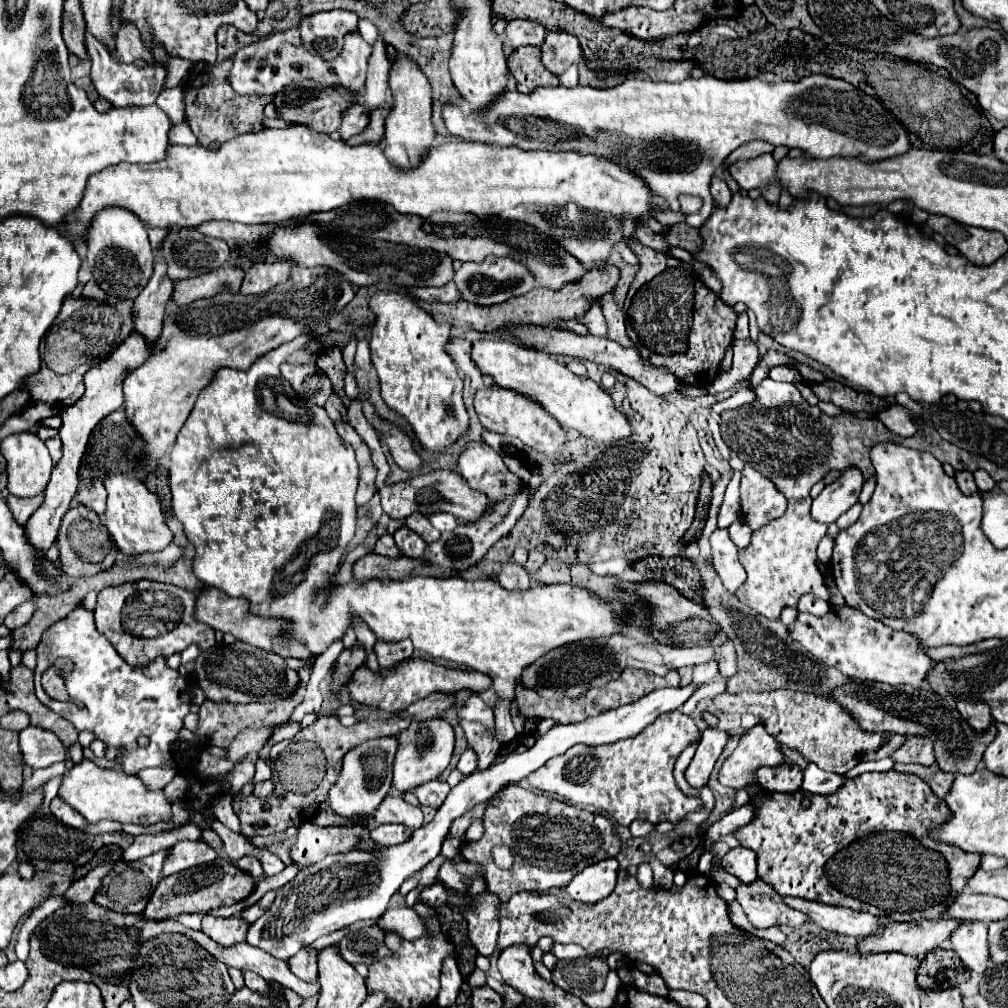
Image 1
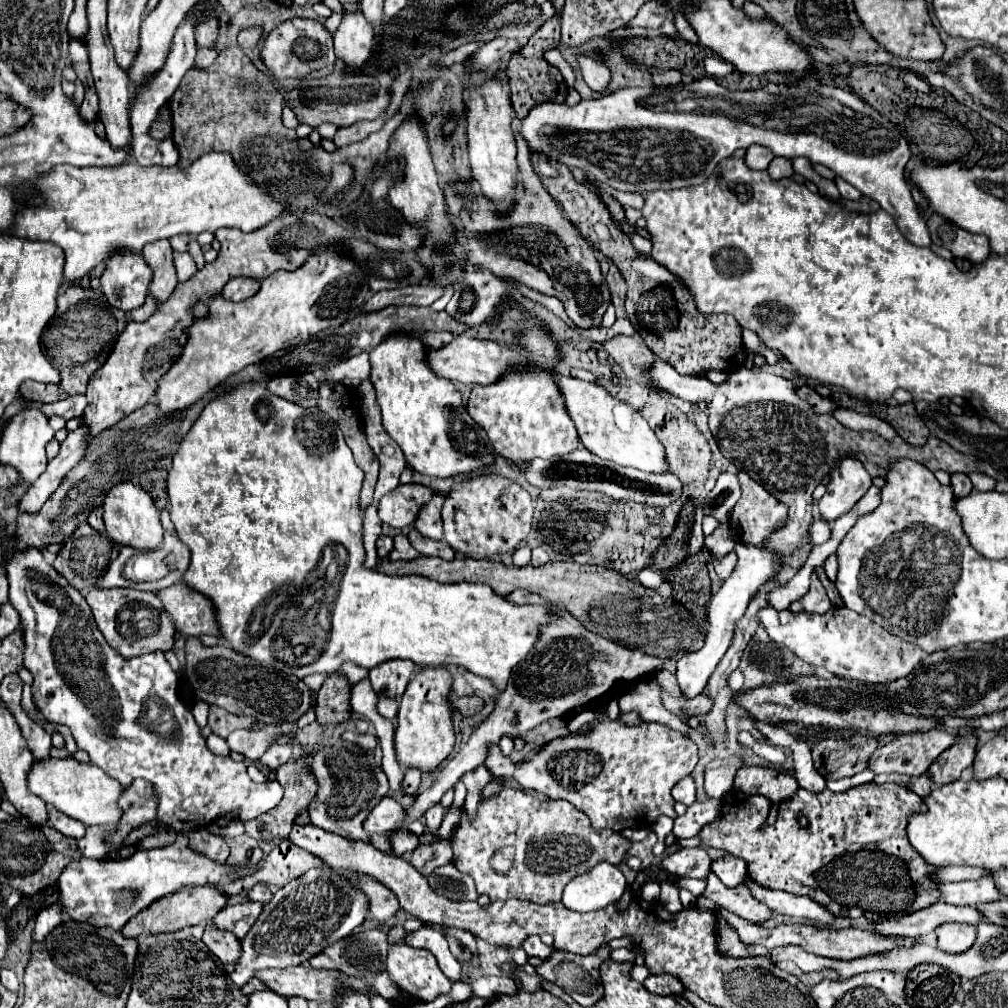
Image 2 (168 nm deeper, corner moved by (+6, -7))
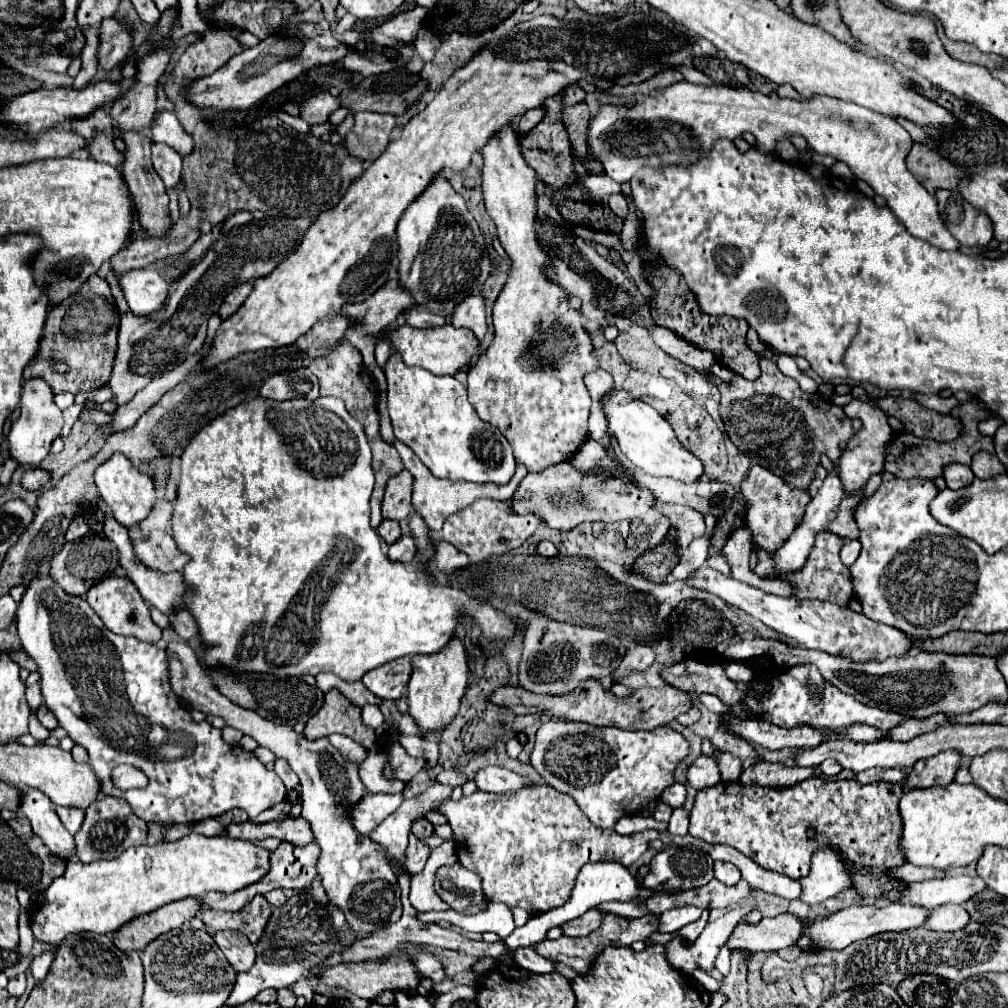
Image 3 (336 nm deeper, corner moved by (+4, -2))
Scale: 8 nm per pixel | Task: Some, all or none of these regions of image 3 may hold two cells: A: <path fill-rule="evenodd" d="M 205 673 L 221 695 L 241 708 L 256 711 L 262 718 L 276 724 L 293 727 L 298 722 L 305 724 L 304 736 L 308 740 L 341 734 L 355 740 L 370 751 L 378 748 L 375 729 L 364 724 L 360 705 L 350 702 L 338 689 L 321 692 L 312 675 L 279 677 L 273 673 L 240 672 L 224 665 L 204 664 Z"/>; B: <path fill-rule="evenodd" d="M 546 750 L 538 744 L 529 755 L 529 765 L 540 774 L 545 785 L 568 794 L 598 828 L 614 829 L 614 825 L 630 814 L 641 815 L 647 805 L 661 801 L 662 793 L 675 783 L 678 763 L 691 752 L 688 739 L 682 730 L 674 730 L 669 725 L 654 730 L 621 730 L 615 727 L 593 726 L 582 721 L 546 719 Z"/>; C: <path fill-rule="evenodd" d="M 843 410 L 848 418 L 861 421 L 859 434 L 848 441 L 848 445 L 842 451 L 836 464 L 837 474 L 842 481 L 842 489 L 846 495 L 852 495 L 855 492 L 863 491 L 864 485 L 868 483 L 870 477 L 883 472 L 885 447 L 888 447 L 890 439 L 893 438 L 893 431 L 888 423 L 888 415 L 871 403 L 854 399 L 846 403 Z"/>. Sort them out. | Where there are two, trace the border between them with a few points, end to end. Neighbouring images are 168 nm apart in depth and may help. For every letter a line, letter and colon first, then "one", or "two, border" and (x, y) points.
A: two, border (325, 693), (321, 705), (307, 723)
B: one
C: one

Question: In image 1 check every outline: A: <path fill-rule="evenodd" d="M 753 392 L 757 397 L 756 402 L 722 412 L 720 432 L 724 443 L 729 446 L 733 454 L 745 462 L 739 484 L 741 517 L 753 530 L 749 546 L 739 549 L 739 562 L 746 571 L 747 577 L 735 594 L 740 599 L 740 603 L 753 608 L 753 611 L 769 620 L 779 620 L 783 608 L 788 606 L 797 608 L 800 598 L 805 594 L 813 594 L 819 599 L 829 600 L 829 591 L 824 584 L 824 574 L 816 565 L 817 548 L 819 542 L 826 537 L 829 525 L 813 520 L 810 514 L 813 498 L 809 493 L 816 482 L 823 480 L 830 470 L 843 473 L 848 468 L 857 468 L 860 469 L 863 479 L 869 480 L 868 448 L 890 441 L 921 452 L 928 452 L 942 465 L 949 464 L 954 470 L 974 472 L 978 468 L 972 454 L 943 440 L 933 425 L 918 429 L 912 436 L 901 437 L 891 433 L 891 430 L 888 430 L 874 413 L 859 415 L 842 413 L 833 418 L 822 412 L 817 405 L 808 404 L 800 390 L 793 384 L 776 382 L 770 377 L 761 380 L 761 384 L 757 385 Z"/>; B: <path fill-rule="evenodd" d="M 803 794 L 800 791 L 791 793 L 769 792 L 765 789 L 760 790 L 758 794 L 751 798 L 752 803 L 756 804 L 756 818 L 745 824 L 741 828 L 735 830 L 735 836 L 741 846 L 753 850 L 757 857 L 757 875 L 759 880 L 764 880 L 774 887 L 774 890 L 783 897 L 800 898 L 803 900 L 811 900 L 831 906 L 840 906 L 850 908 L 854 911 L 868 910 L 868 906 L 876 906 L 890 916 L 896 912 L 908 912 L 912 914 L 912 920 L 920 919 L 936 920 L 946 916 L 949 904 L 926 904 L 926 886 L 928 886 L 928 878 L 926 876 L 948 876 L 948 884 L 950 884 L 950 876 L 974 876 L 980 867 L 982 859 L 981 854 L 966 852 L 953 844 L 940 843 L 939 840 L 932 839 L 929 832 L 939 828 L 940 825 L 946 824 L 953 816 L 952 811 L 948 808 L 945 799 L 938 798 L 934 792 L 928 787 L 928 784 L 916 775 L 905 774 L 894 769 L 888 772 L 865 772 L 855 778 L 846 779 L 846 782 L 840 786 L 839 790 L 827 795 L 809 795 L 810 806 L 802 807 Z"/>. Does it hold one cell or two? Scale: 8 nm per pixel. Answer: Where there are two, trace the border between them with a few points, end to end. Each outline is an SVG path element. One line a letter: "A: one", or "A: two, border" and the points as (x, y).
A: two, border (745, 465), (751, 465), (767, 477), (787, 502), (779, 517), (753, 531)
B: one

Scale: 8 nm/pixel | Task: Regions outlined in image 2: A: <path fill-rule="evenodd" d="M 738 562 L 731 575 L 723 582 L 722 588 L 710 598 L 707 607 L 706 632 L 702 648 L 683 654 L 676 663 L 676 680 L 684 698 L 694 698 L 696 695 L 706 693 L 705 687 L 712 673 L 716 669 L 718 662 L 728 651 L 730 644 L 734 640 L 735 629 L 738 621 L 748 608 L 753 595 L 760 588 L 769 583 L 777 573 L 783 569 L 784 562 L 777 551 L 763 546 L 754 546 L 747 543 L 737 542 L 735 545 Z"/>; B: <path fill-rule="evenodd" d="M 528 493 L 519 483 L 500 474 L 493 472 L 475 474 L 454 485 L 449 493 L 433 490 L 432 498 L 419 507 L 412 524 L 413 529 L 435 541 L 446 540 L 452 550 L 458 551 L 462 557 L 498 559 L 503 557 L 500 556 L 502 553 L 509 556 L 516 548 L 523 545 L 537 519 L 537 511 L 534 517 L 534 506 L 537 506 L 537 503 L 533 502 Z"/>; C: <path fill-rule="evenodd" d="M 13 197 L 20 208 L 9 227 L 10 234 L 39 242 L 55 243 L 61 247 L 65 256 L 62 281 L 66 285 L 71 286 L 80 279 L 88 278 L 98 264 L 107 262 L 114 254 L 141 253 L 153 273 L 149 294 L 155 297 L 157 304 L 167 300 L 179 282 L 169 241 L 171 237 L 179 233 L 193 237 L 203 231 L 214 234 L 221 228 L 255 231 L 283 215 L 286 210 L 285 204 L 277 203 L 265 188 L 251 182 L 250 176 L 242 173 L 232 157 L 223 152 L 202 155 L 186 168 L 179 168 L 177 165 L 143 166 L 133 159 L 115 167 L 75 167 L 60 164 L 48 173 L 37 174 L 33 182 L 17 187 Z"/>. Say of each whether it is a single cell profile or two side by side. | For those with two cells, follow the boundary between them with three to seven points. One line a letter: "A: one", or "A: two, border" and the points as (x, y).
A: one
B: two, border (446, 494), (440, 512), (443, 539)
C: two, border (168, 239), (158, 238), (150, 241), (141, 249), (141, 252)

